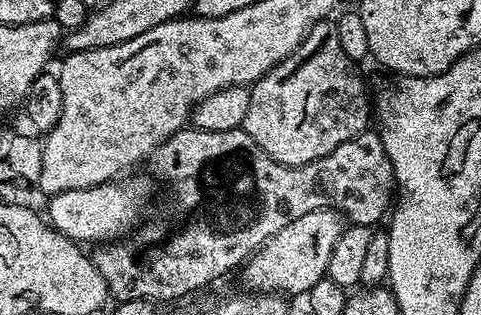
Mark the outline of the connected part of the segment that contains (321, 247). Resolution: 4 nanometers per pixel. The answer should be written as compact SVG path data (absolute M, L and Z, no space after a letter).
M329 207L314 209L296 217L289 225L284 225L276 237L272 237L259 251L254 252L241 268L242 283L250 293L277 293L283 297L290 295L305 296L316 285L316 281L326 278L328 261L332 249L340 241L344 230L343 216Z

